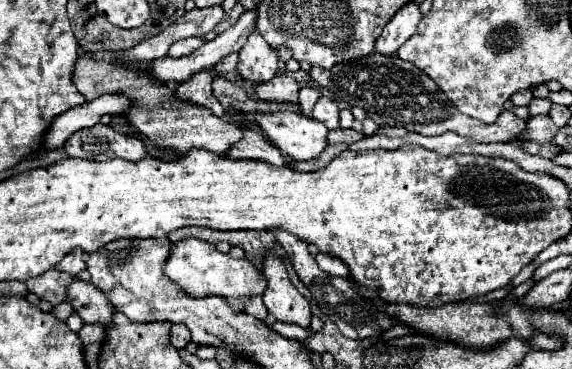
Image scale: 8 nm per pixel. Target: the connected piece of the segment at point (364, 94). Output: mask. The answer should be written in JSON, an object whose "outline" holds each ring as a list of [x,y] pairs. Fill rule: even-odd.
{"outline":[[[373,53],[361,59],[339,63],[333,69],[311,67],[309,75],[313,81],[319,83],[319,87],[327,89],[337,101],[343,101],[349,107],[359,105],[367,113],[381,115],[385,125],[393,127],[399,125],[421,135],[441,135],[445,131],[453,131],[461,133],[461,137],[471,137],[479,143],[507,143],[515,137],[521,137],[527,125],[525,119],[515,117],[511,111],[503,111],[493,125],[485,125],[477,119],[461,115],[455,105],[449,105],[445,93],[437,89],[437,83],[427,73],[421,73],[417,65],[401,61],[395,55]]]}

